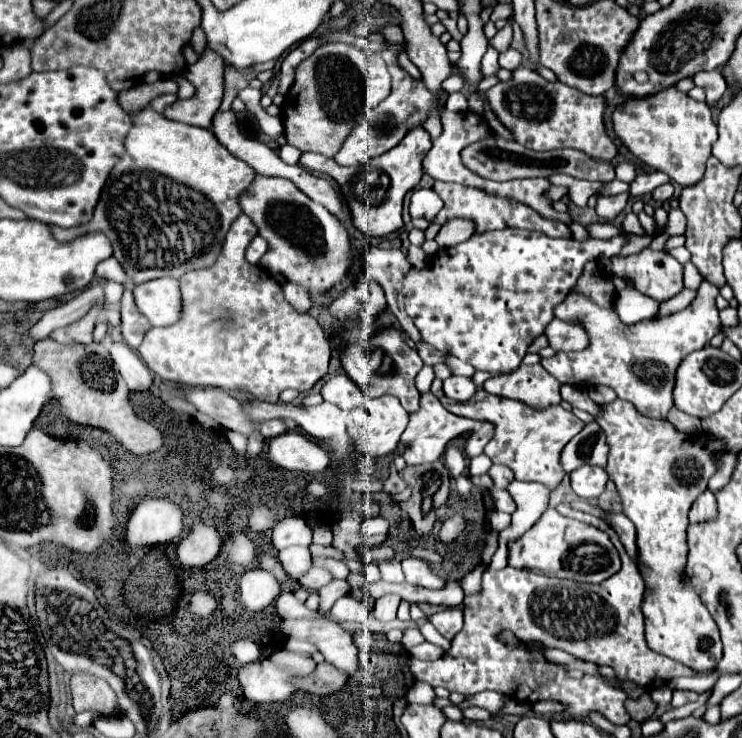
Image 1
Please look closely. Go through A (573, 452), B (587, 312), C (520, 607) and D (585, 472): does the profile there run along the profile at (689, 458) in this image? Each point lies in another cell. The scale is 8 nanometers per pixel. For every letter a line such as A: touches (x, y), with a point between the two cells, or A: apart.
A: touches (605, 439)
B: touches (639, 410)
C: touches (644, 628)
D: touches (606, 473)

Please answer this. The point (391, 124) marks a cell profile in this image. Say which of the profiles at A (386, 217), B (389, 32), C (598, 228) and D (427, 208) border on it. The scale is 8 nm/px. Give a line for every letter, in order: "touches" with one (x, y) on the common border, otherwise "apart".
A: touches (375, 156)
B: touches (397, 44)
C: apart
D: apart

